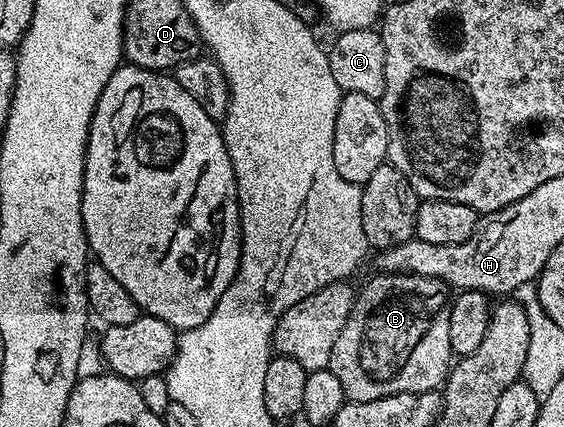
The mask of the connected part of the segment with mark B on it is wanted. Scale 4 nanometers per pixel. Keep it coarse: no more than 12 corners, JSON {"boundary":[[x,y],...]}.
{"boundary":[[376,276],[327,370],[350,403],[443,388],[445,284]]}

